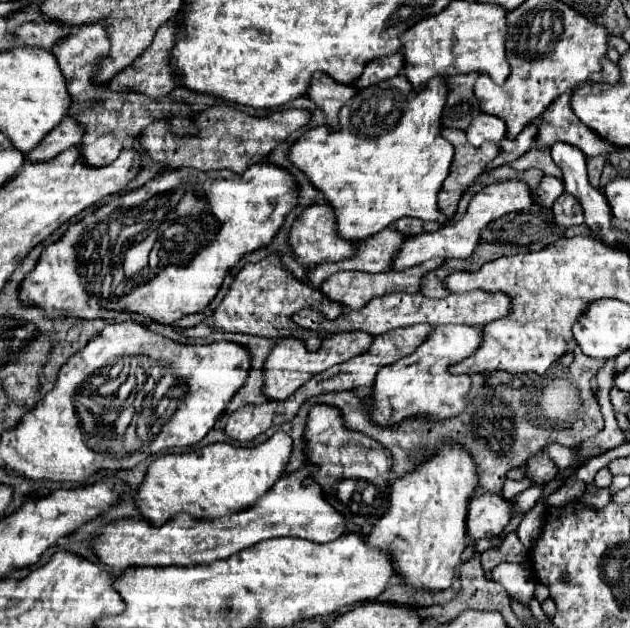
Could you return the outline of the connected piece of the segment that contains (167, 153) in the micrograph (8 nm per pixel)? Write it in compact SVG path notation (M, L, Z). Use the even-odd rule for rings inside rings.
M211 107L195 115L201 129L197 135L175 135L167 121L159 121L149 127L149 137L141 139L141 145L163 165L163 169L195 167L199 171L231 169L235 173L243 173L249 165L263 161L291 133L307 125L309 119L311 113L307 109L281 109L269 117L253 117L233 107Z

